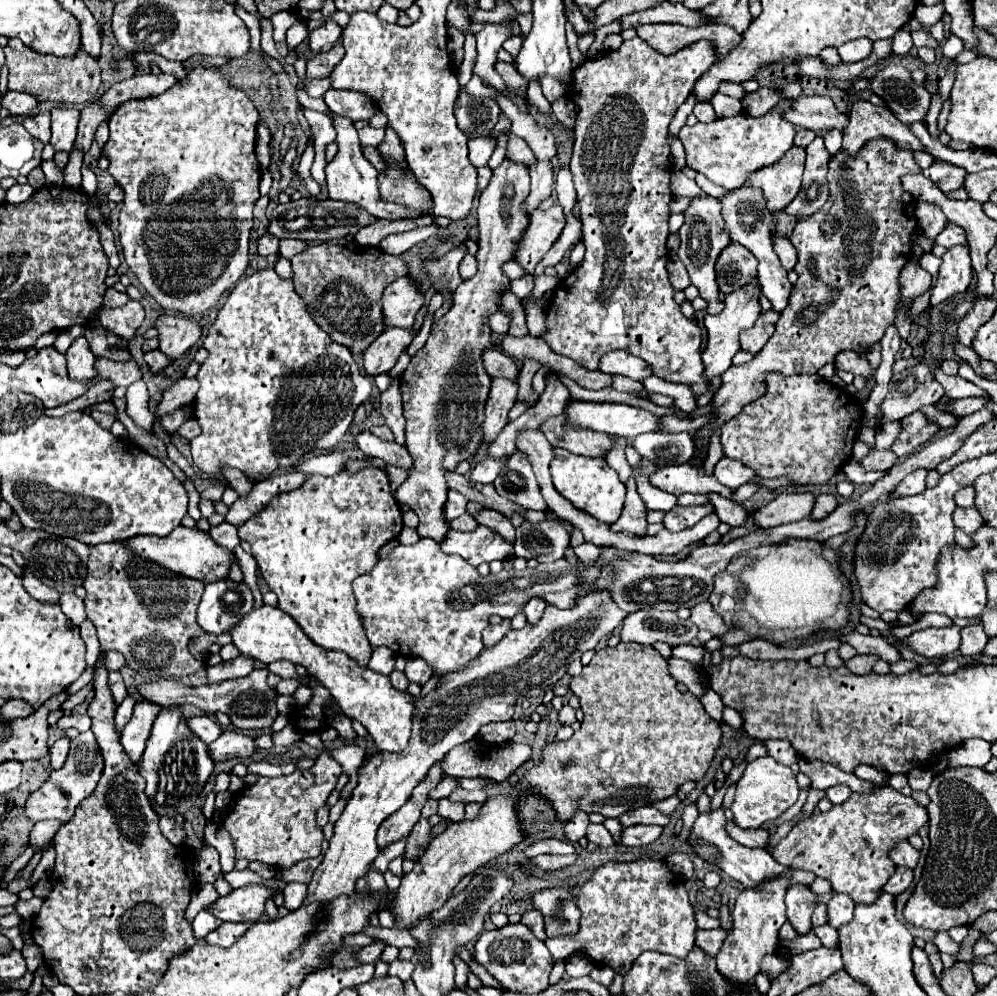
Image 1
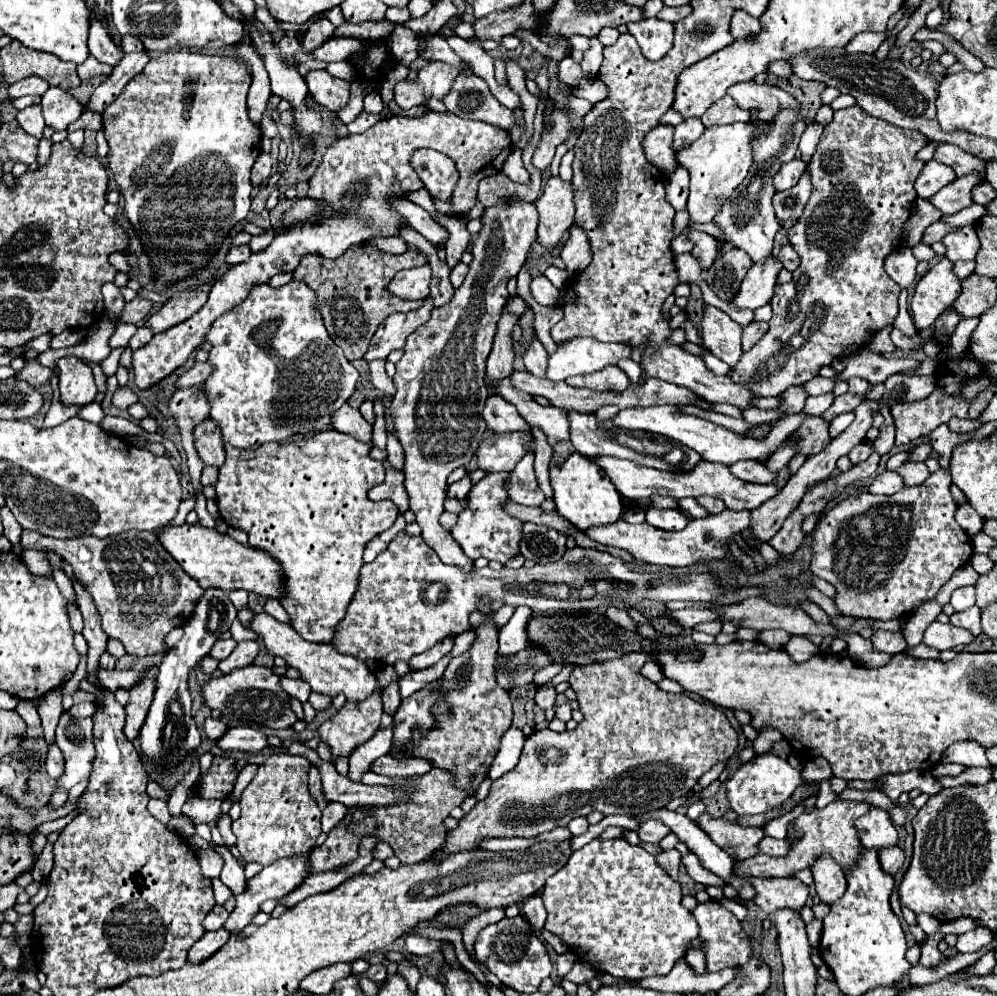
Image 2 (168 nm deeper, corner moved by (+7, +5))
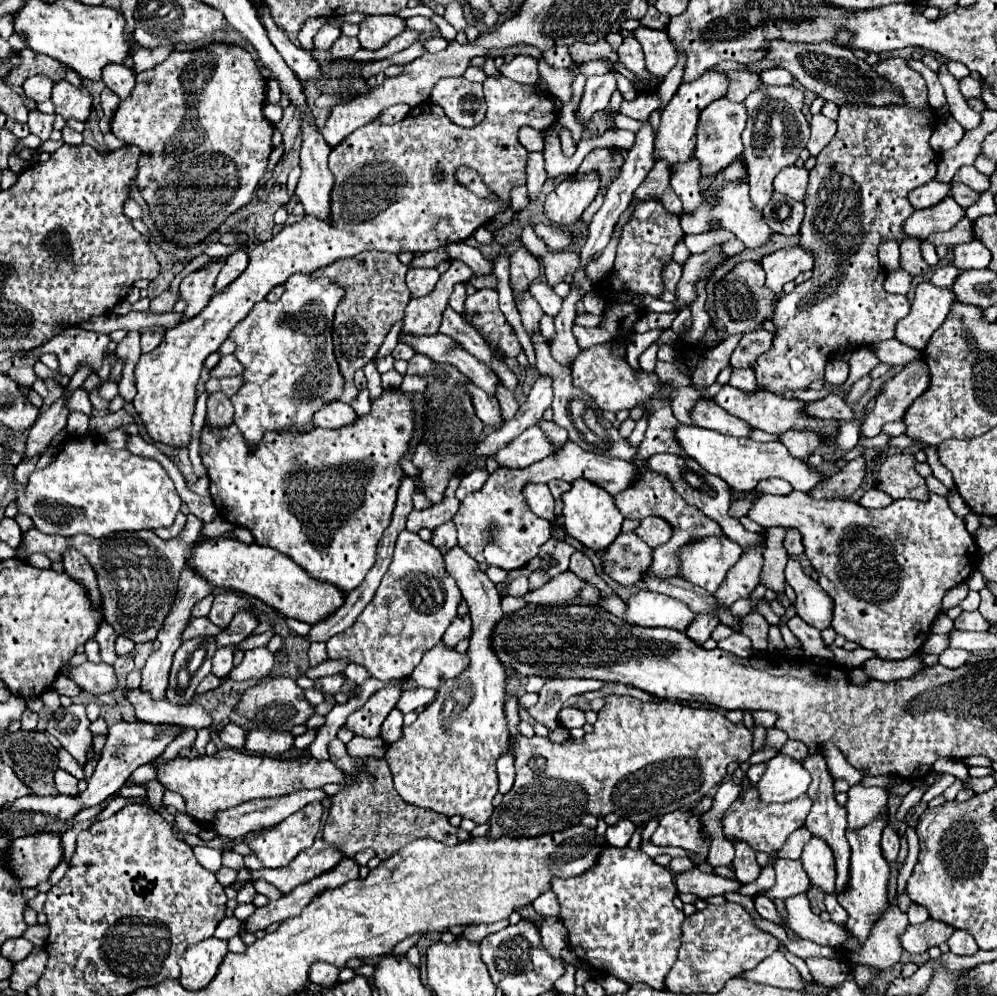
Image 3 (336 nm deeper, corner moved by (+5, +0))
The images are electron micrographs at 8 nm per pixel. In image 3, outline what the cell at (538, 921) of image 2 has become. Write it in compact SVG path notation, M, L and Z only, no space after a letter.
M553 890L549 892L543 892L535 902L533 902L533 908L537 914L541 916L559 916L559 902L557 902L557 896Z

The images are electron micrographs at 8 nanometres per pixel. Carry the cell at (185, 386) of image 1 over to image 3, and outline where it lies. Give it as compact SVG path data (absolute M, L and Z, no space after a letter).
M231 354L231 356L221 356L219 364L211 370L213 378L225 378L225 376L241 376L243 368L241 362Z

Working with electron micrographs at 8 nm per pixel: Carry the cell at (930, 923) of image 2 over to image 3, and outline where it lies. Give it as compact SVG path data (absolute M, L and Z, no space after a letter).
M915 902L909 906L909 910L907 910L907 916L909 916L909 922L911 922L911 924L921 924L921 922L929 920L929 914L927 914L927 910L925 910L923 906L917 906Z

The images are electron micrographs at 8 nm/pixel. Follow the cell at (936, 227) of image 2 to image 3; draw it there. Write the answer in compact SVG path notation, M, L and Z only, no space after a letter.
M963 216L951 230L947 232L937 232L937 234L931 234L929 236L929 242L933 246L957 246L957 244L963 244L963 242L971 242L973 240L973 224L969 222L967 216Z

